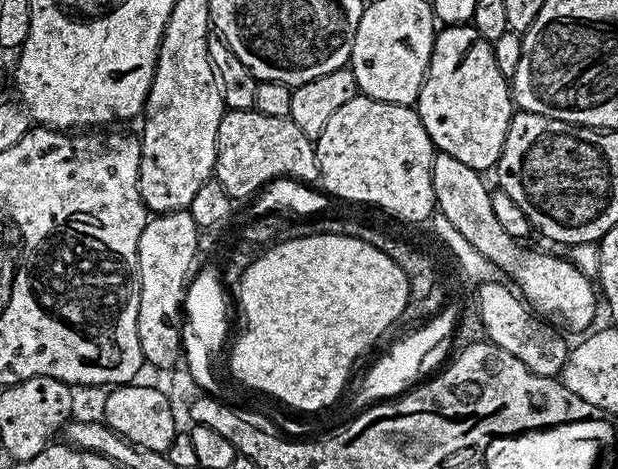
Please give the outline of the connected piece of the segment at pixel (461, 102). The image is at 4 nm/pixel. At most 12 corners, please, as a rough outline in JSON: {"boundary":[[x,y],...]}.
{"boundary":[[447,25],[415,108],[434,150],[496,166],[515,102],[492,44]]}

